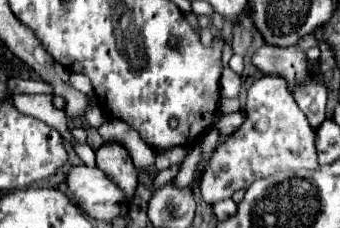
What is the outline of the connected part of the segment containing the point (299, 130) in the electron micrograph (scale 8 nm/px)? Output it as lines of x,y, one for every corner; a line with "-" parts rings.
264,75
248,89
246,121
212,155
212,161
200,183
202,201
214,205
216,201
230,199
234,191
248,189
256,179
270,177
284,169
320,169
314,129
308,125
306,115
296,105
286,89
286,81
278,75

